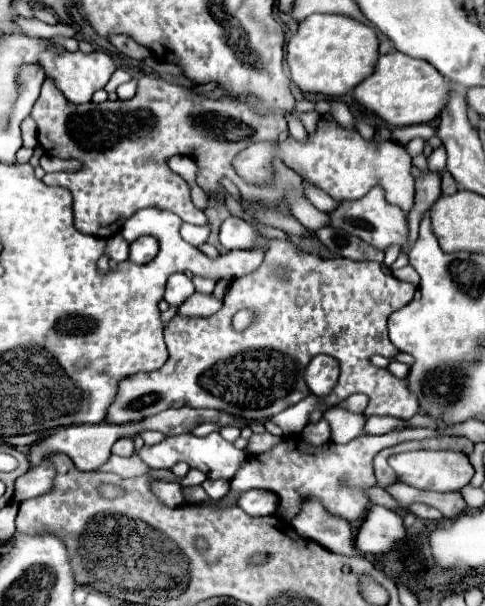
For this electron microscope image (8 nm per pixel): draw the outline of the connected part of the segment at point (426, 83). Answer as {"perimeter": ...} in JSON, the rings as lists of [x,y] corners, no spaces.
{"perimeter":[[[395,50],[379,58],[375,74],[353,90],[353,98],[391,126],[411,126],[435,120],[447,106],[451,90],[453,84],[441,76],[435,66]]]}

